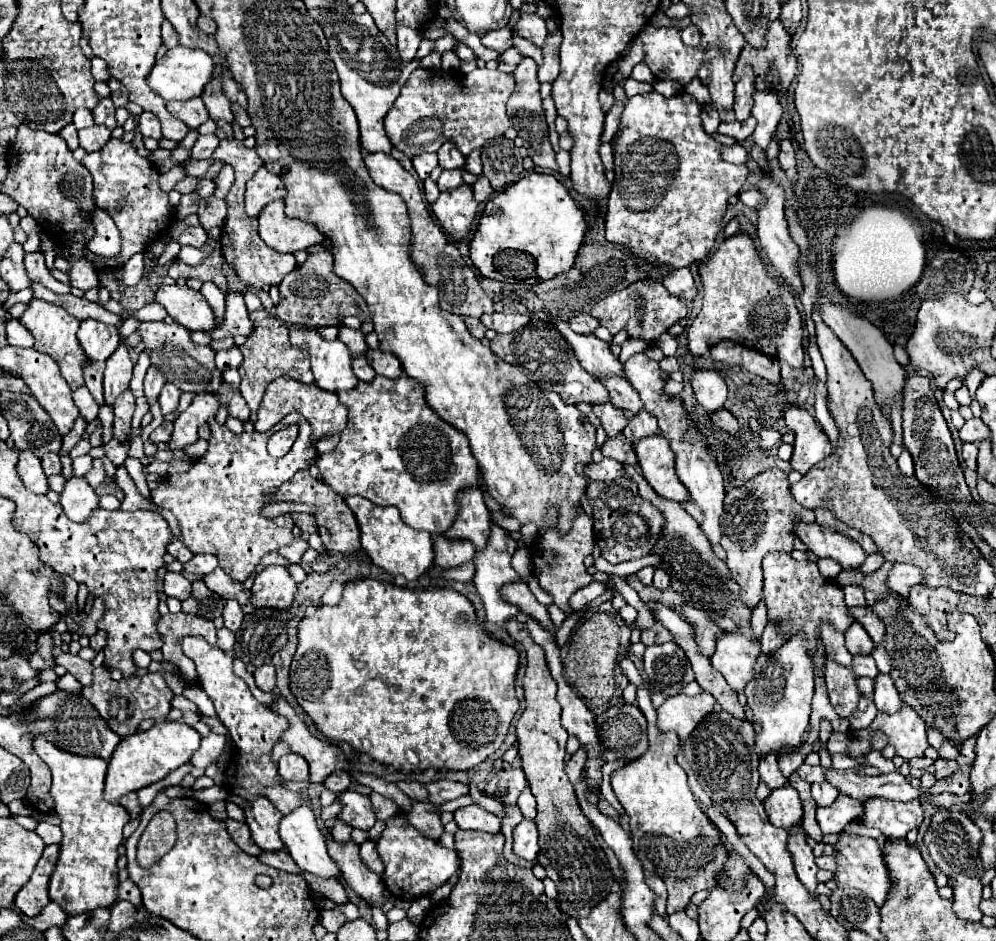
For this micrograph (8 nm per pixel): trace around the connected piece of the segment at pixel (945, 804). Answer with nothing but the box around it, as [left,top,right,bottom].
[823,768,955,808]

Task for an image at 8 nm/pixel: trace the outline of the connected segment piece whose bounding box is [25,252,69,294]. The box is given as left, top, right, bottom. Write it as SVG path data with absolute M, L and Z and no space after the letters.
M41 252L27 254L25 256L25 268L27 268L27 274L33 282L49 288L55 294L69 294L69 284L61 284L51 276L51 272L45 266L45 258Z

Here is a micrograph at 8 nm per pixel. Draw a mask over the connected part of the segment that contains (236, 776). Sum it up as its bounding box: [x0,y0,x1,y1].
[181,636,299,814]

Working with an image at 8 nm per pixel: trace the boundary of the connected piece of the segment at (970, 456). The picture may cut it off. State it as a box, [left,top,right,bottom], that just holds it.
[963,444,977,468]

